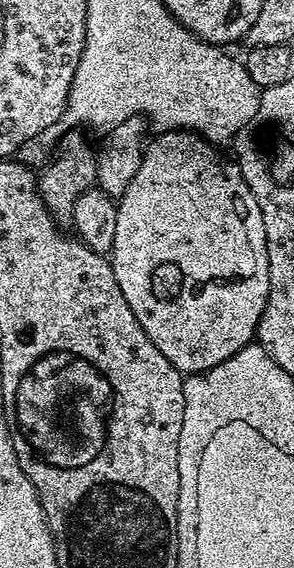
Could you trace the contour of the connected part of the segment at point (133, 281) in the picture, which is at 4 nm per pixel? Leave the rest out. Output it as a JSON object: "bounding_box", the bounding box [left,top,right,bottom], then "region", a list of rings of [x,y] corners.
{"bounding_box":[109,131,269,373],"region":[[[165,131],[154,136],[152,143],[146,144],[141,161],[141,169],[137,169],[137,177],[129,181],[129,189],[117,199],[117,229],[113,233],[113,247],[109,254],[113,277],[117,277],[117,285],[121,285],[121,293],[125,301],[129,301],[129,309],[133,309],[133,317],[145,329],[149,341],[169,357],[169,361],[178,371],[198,373],[208,371],[233,357],[241,349],[252,346],[259,330],[259,322],[269,297],[269,257],[267,256],[267,238],[265,237],[265,221],[261,217],[261,209],[257,205],[257,197],[249,189],[238,163],[222,155],[218,146],[212,145],[196,135],[194,131]]]}

